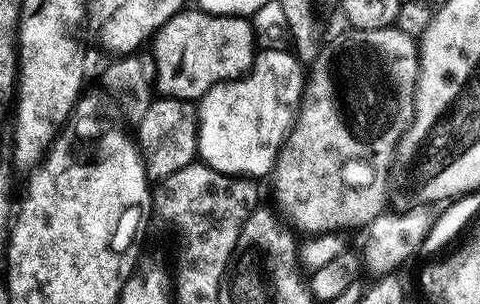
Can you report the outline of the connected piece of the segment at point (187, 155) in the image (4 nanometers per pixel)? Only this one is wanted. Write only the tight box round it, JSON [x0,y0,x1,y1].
[136,95,198,182]

